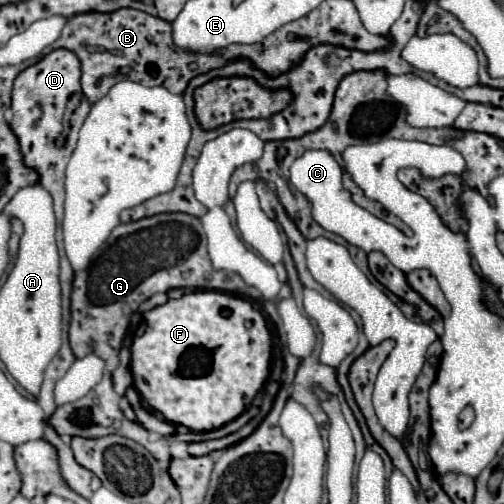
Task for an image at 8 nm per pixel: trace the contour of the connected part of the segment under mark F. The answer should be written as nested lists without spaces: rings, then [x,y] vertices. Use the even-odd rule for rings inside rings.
[[[194,291],[146,311],[144,319],[148,327],[144,335],[132,343],[130,371],[140,395],[150,407],[160,411],[166,421],[192,431],[218,429],[236,419],[264,385],[270,371],[272,335],[264,315],[244,297],[222,291]]]

